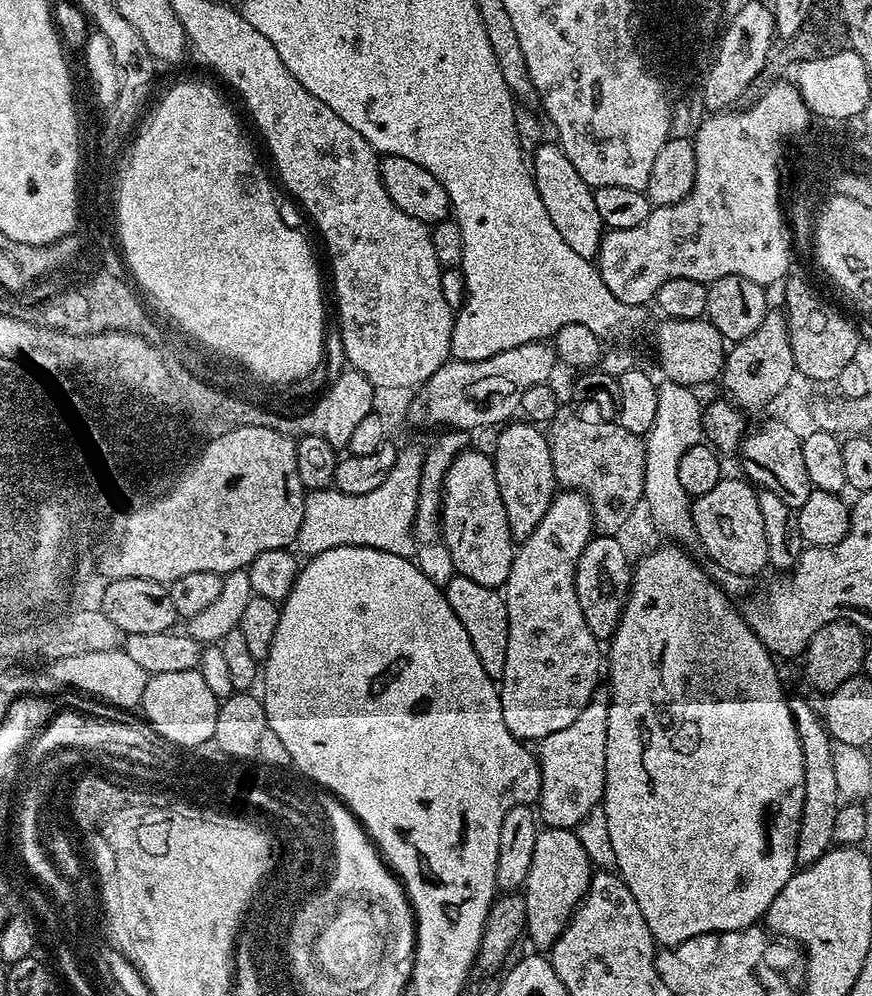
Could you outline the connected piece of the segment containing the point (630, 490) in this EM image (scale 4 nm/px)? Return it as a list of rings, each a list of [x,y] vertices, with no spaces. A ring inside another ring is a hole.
[[[561,410],[546,425],[550,462],[554,466],[554,478],[561,489],[580,492],[588,500],[588,509],[592,511],[592,527],[599,535],[615,536],[618,528],[633,512],[634,506],[643,496],[643,468],[645,441],[630,434],[618,422],[597,422],[583,415]]]

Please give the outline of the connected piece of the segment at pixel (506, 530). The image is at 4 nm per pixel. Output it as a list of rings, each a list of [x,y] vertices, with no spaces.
[[[472,451],[457,454],[444,475],[440,505],[442,545],[459,575],[478,582],[478,586],[500,590],[510,574],[514,541],[510,522],[506,522],[506,506],[502,506],[493,457],[489,453],[487,456],[484,452]]]

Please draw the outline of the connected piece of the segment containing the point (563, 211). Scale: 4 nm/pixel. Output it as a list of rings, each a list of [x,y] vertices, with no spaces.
[[[541,142],[537,150],[530,156],[530,167],[536,177],[538,198],[542,198],[542,206],[546,206],[546,214],[550,214],[550,222],[558,229],[558,234],[582,258],[592,260],[599,253],[600,240],[605,234],[602,218],[598,218],[598,210],[594,207],[594,190],[578,175],[578,170],[566,158],[559,143]]]

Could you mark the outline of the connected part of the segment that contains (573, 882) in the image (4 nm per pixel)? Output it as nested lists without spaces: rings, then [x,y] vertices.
[[[545,827],[537,831],[534,858],[522,889],[526,902],[526,936],[540,947],[537,949],[551,949],[580,905],[593,875],[594,866],[588,861],[586,850],[582,850],[582,842],[578,842],[573,829]]]

